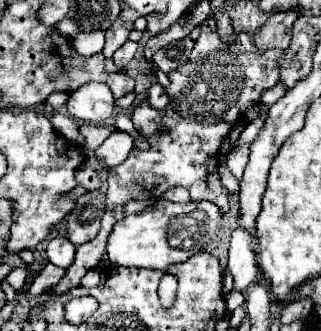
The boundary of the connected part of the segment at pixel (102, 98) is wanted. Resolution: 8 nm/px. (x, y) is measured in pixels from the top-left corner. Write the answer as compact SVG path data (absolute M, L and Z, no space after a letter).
M90 82L70 92L66 110L84 122L104 122L114 116L114 96L106 84Z

